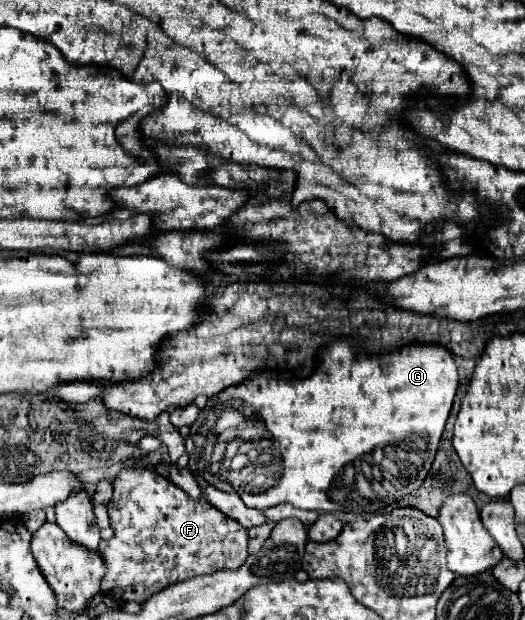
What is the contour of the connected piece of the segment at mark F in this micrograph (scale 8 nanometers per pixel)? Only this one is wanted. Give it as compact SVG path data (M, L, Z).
M139 466L121 470L113 482L113 488L113 498L107 504L107 512L115 536L99 544L99 554L107 564L107 574L101 580L101 592L105 596L111 596L121 602L135 600L141 604L149 596L165 590L171 584L193 576L213 574L217 570L235 570L241 566L241 562L245 562L249 542L247 530L241 524L233 522L233 518L227 520L227 516L221 514L209 502L197 502L189 498L181 488L173 486L173 482L157 474L153 468Z

